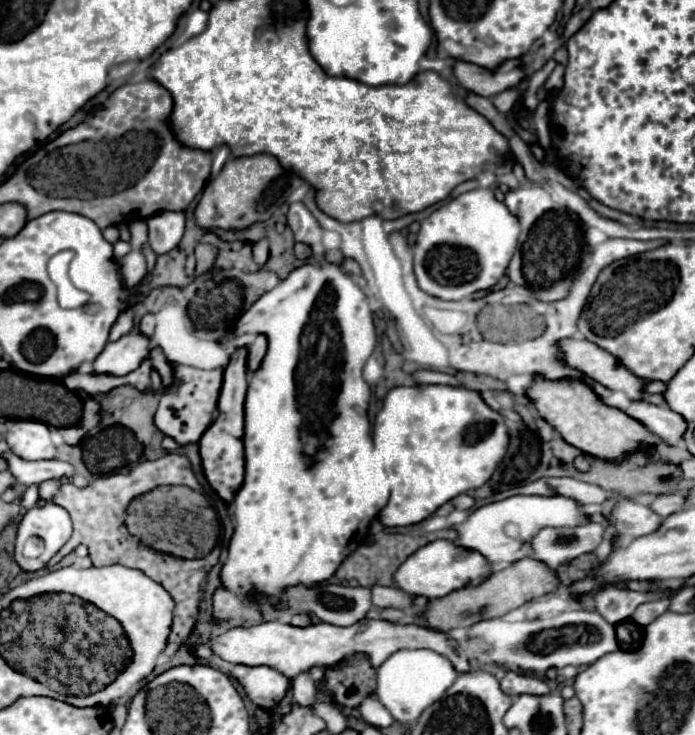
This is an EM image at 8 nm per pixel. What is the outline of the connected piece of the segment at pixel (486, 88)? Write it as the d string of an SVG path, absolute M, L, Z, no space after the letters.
M507 59L495 71L489 71L475 63L457 61L453 67L453 75L463 89L475 91L483 97L495 97L505 89L517 87L521 79L527 77L527 71L519 59Z

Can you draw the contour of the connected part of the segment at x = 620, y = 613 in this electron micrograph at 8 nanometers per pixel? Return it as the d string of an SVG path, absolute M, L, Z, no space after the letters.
M605 585L593 593L593 609L609 623L617 625L631 618L634 611L649 599L661 599L663 593L629 591L619 585Z

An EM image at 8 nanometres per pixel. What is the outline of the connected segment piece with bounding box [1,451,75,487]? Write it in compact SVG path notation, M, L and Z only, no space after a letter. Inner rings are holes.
M11 451L3 453L1 457L7 459L9 471L15 475L19 485L37 485L41 481L59 477L59 479L69 479L75 475L75 467L65 463L65 461L25 461Z

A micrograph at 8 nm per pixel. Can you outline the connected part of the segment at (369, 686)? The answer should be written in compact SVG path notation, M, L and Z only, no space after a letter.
M355 655L339 667L327 669L321 689L329 691L341 709L359 707L365 697L375 693L375 669L365 655Z

